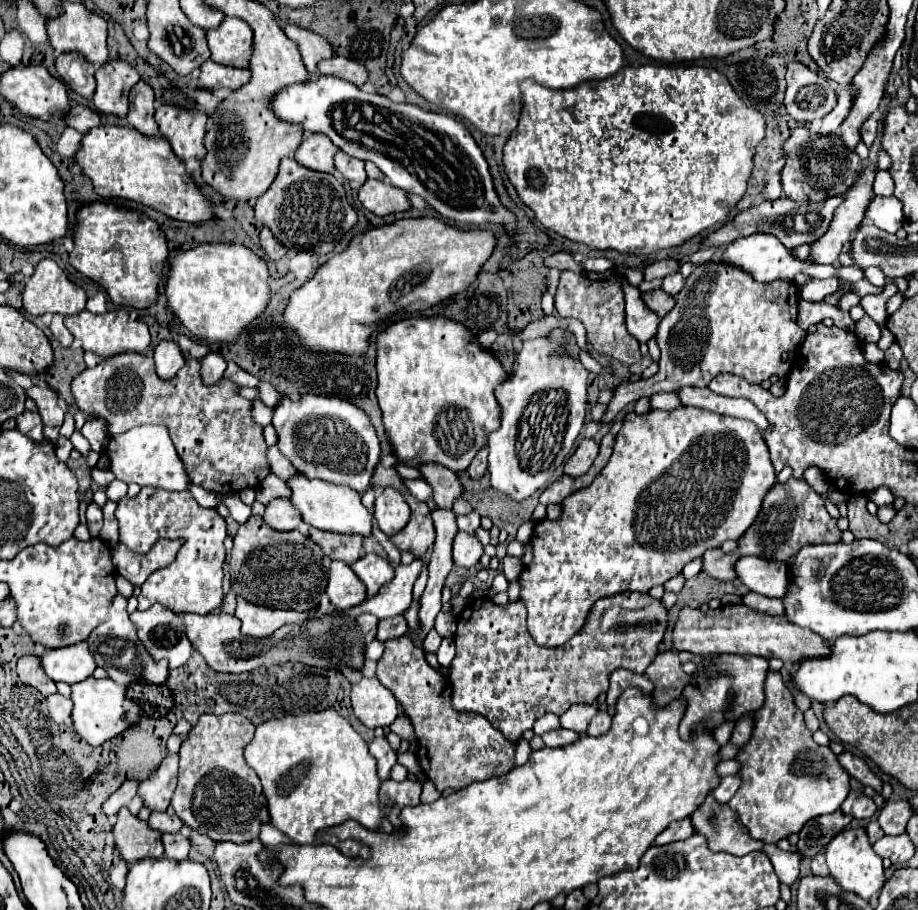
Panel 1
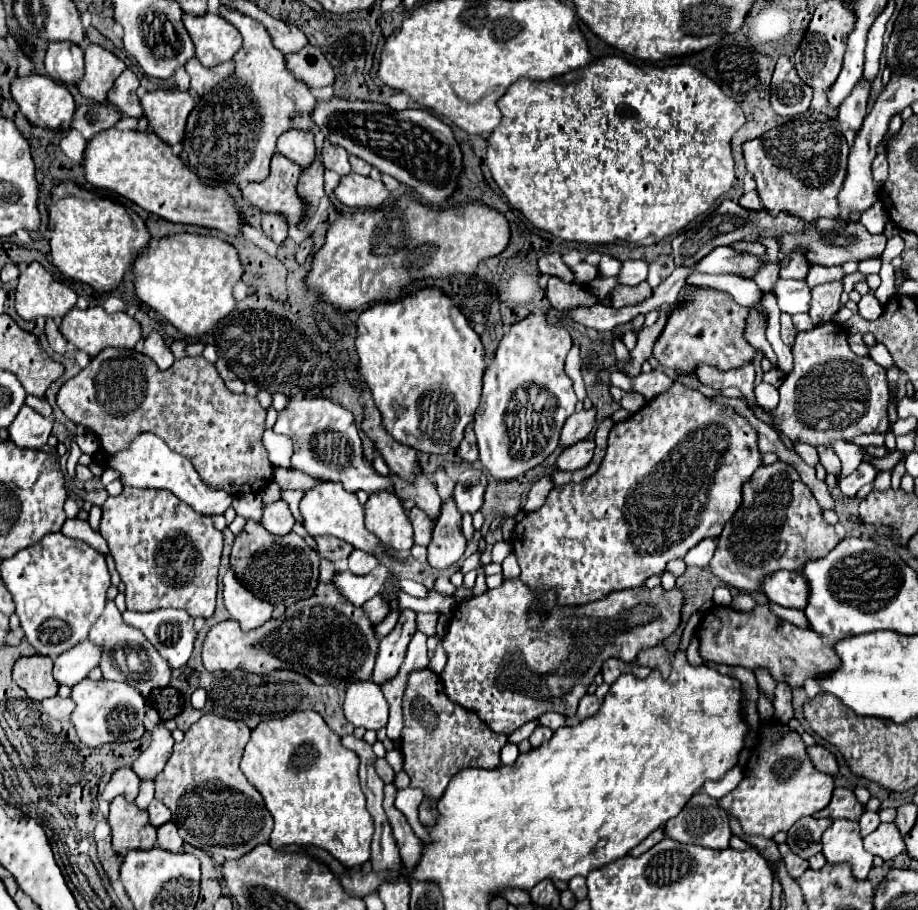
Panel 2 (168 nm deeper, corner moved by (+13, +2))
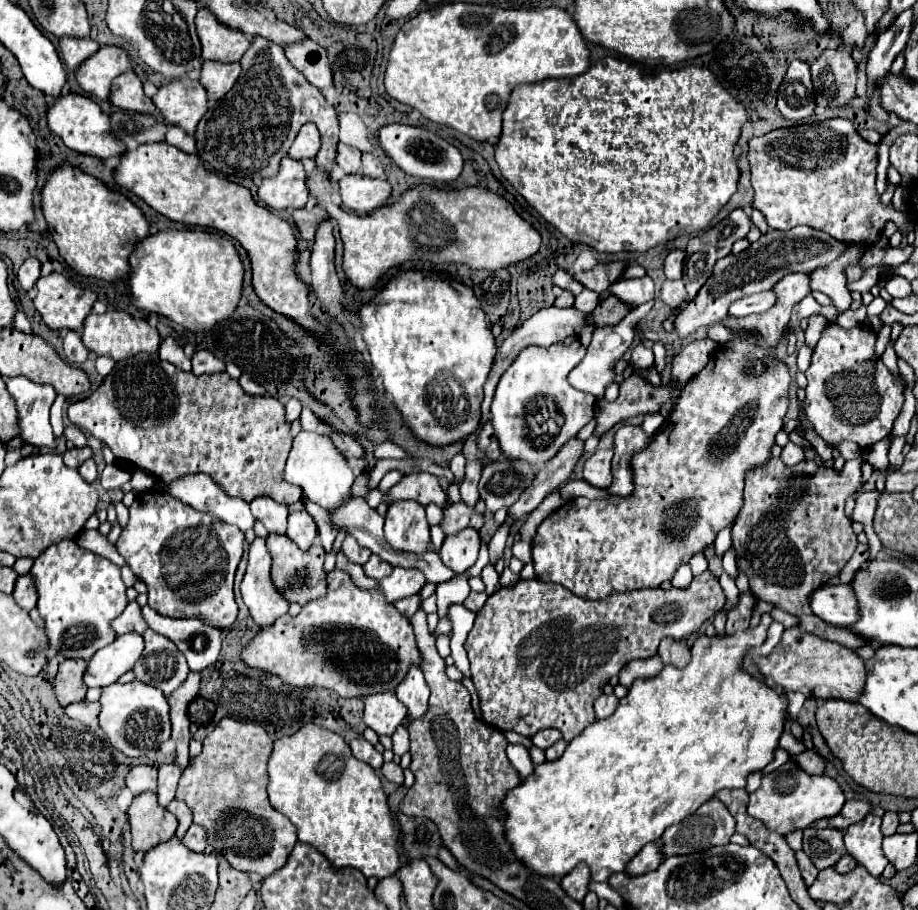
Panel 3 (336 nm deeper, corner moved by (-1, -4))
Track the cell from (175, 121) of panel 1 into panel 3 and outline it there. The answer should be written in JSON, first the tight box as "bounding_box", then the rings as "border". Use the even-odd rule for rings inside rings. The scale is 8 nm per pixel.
{"bounding_box":[153,76,207,134],"border":[[[183,76],[163,84],[153,96],[153,104],[171,126],[195,134],[199,120],[207,112],[207,94],[197,80]]]}

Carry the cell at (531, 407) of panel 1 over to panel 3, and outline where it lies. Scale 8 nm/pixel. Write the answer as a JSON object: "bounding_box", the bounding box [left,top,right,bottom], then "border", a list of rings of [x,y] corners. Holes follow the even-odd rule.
{"bounding_box":[491,338,595,464],"border":[[[565,338],[547,348],[525,346],[515,362],[505,370],[493,398],[491,424],[507,458],[545,464],[567,440],[575,438],[577,432],[591,422],[595,396],[573,388],[567,380],[569,372],[583,360],[585,352],[587,348],[579,338]]]}

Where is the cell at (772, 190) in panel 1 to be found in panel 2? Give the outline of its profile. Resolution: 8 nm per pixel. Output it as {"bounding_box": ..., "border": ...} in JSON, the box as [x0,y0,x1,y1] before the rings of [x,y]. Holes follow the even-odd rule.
{"bounding_box":[739,190,761,210],"border":[[[751,190],[751,192],[743,194],[743,196],[739,198],[739,204],[745,206],[745,208],[749,208],[749,210],[759,210],[759,208],[761,208],[761,200],[759,200],[759,196],[757,196],[757,190]]]}

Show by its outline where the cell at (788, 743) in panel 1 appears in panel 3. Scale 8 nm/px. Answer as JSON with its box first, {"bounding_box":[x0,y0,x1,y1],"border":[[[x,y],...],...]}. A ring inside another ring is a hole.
{"bounding_box":[747,760,845,836],"border":[[[789,760],[779,770],[765,774],[761,778],[761,786],[753,794],[749,794],[747,812],[759,818],[761,822],[765,822],[767,828],[785,836],[797,828],[805,830],[815,820],[839,814],[843,804],[845,804],[843,790],[833,778],[823,774],[821,776],[805,774],[803,770],[799,770],[799,766],[793,760]]]}

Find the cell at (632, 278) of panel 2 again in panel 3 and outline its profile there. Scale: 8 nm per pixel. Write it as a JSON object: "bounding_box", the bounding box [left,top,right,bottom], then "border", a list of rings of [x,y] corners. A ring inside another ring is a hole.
{"bounding_box":[609,276,655,308],"border":[[[649,276],[645,278],[625,278],[617,280],[609,286],[609,292],[617,296],[623,304],[629,304],[631,308],[637,308],[655,296],[655,284]]]}

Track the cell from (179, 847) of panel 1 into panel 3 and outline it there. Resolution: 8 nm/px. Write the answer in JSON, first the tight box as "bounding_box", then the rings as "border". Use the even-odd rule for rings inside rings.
{"bounding_box":[183,824,207,852],"border":[[[193,824],[193,826],[187,830],[187,834],[185,834],[185,838],[183,838],[183,844],[189,846],[193,852],[205,852],[207,834],[205,834],[203,826]]]}

